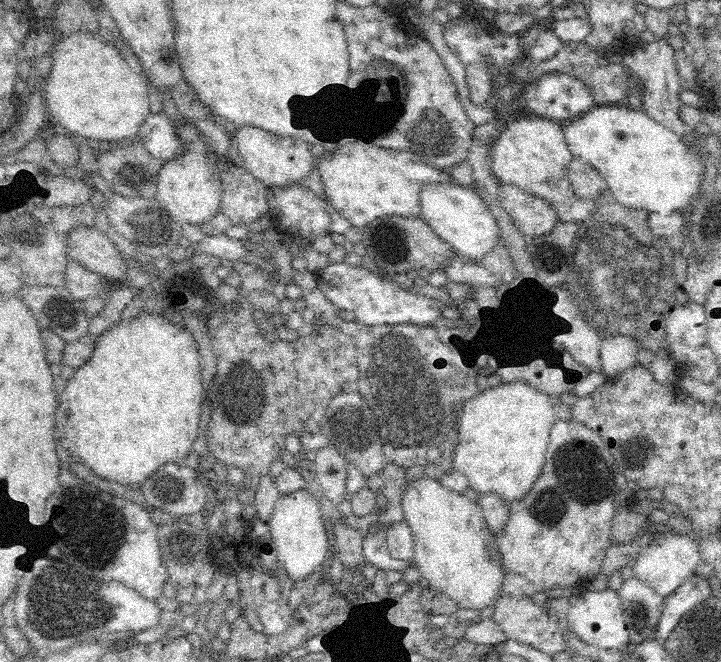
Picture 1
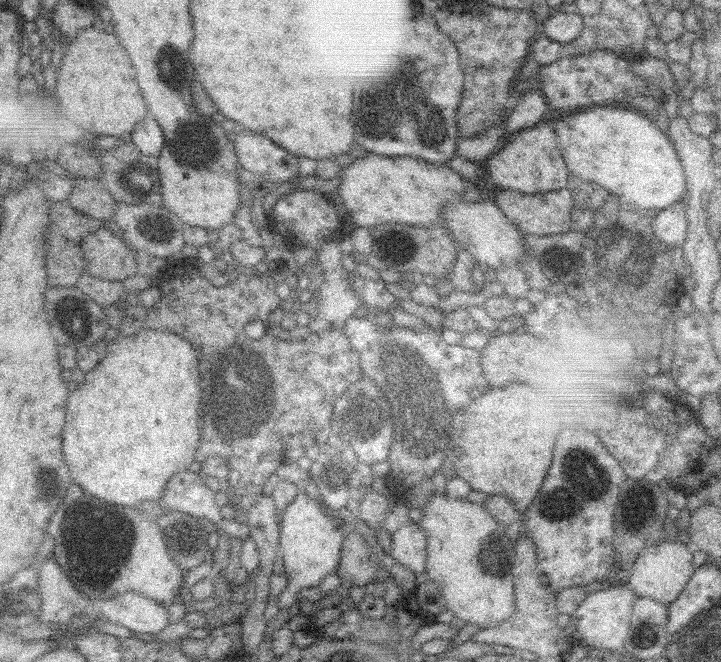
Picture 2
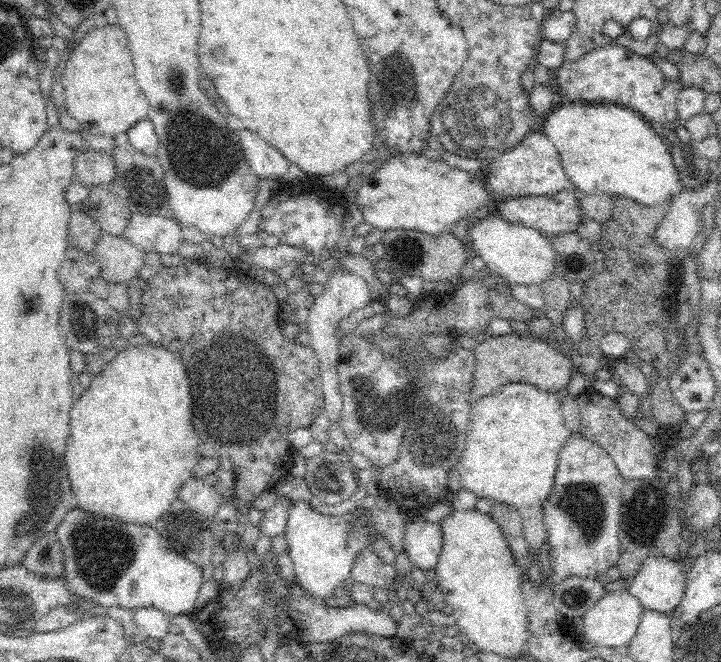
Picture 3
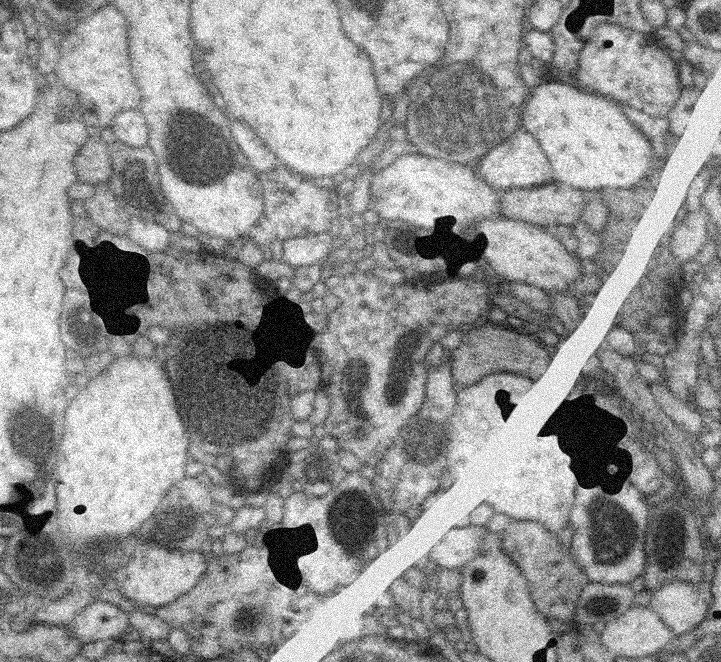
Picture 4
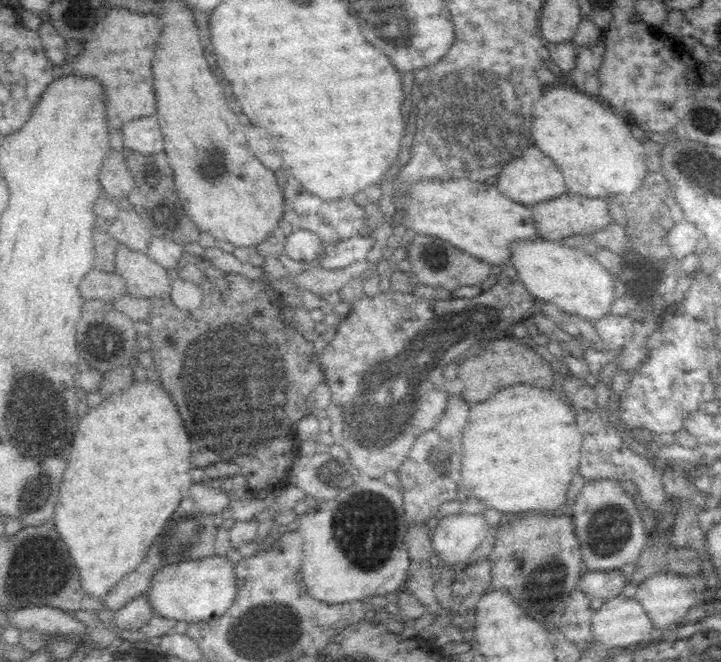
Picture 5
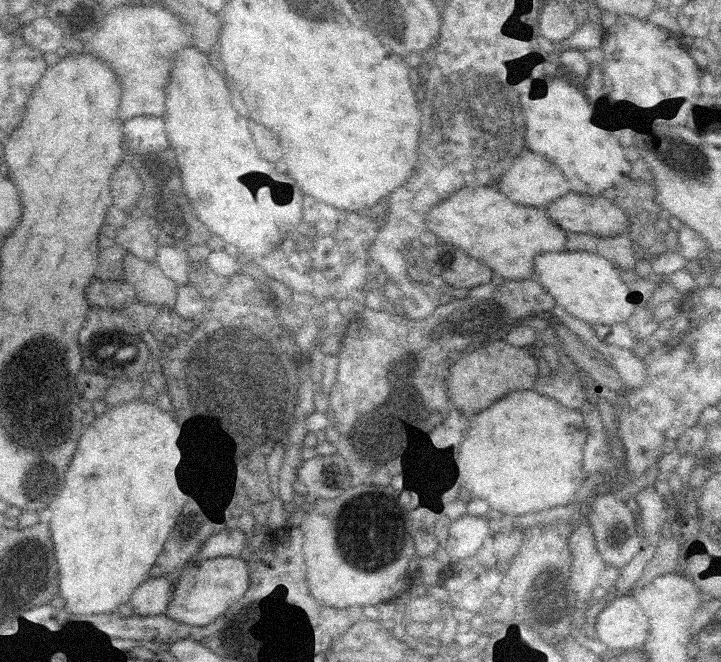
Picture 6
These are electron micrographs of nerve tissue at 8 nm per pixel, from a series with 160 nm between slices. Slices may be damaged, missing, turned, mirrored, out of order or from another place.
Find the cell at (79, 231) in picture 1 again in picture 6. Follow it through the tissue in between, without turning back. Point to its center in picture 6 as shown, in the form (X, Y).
(152, 287)

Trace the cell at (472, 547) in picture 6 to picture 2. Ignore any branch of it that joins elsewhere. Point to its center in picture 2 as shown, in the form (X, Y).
(408, 544)

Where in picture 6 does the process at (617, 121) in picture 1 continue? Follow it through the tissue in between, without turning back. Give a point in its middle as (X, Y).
(561, 123)

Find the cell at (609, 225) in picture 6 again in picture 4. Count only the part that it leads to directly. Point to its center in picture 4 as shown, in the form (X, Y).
(556, 204)

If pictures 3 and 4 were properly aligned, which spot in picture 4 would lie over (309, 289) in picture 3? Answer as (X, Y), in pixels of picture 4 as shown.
(302, 284)

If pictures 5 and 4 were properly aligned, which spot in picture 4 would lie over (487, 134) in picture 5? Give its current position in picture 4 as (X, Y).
(473, 123)

